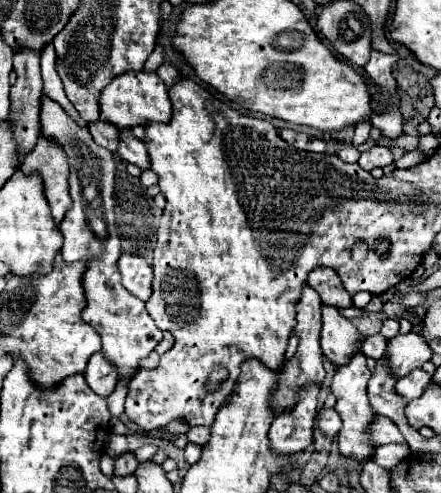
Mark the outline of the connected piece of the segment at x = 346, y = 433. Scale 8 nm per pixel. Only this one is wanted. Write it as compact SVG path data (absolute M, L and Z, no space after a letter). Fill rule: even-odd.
M363 352L353 354L351 360L345 366L337 366L333 382L331 382L331 394L337 398L335 410L339 412L339 416L343 420L343 428L341 428L339 436L337 436L339 452L345 454L345 456L357 458L357 460L367 460L373 454L373 448L375 448L375 444L371 444L367 434L365 434L367 424L375 416L375 412L371 410L369 400L367 400L367 382L371 378L371 372L369 372L365 362L367 362L367 356Z

